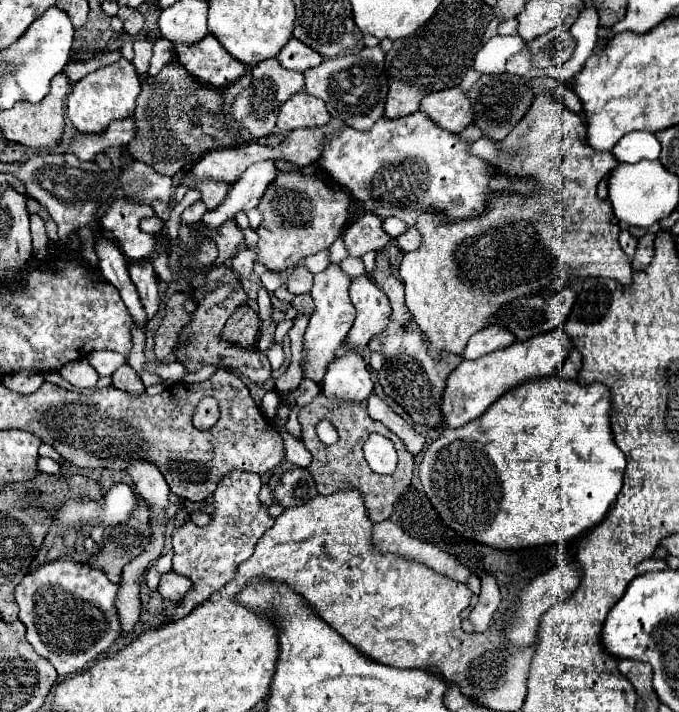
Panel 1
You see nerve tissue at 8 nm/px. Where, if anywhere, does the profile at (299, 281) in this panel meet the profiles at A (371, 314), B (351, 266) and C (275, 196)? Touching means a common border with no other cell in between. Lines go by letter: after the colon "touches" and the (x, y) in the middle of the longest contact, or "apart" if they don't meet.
A: apart
B: apart
C: touches (293, 267)

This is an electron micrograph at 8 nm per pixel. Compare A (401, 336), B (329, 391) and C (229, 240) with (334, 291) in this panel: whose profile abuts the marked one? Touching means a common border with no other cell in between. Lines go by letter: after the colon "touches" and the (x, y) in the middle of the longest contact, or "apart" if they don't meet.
A: apart
B: touches (326, 370)
C: apart

